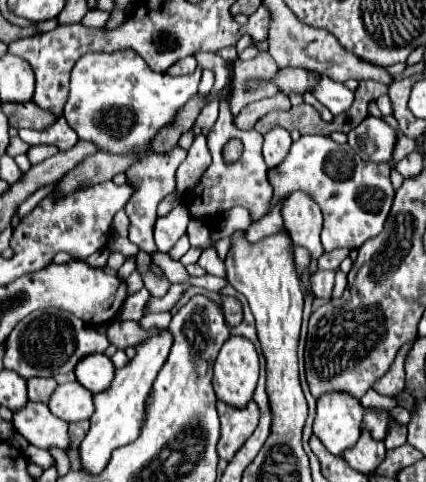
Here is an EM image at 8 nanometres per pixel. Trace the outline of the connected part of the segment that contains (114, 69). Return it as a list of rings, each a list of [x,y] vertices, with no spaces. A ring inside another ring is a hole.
[[[133,49],[85,53],[71,71],[71,93],[63,109],[69,127],[81,141],[91,141],[103,153],[135,157],[135,163],[125,173],[127,183],[135,189],[125,205],[125,213],[129,217],[129,241],[147,253],[157,249],[153,241],[157,205],[163,197],[175,191],[175,171],[187,155],[187,151],[179,145],[175,145],[169,153],[159,155],[151,149],[151,143],[161,129],[175,123],[183,105],[197,95],[199,79],[201,69],[183,77],[151,71],[143,57],[135,55]]]

